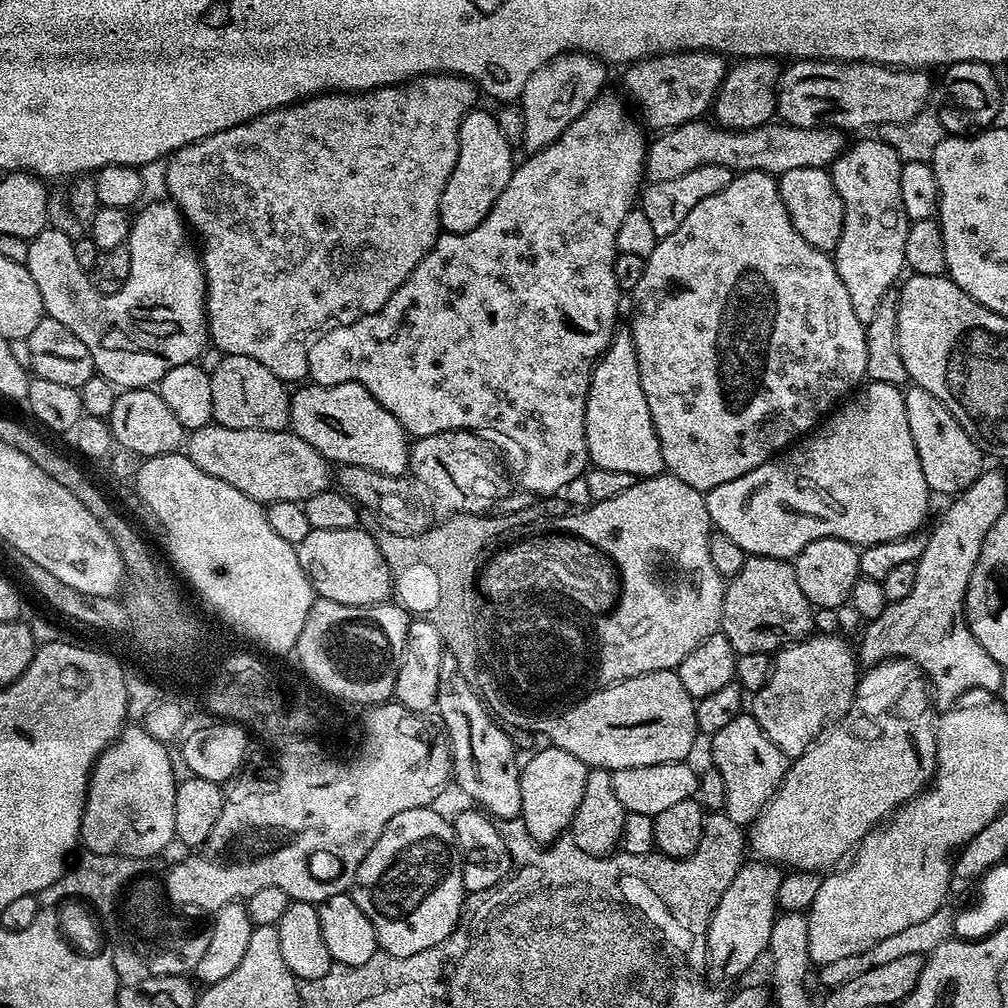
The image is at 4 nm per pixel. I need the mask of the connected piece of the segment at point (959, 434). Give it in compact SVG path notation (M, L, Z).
M912 386L904 392L904 401L910 434L914 437L914 450L918 450L918 462L922 462L922 474L926 477L928 489L933 493L941 492L947 498L967 490L985 471L985 453L972 441L970 434L962 430L954 414L934 398L934 394Z

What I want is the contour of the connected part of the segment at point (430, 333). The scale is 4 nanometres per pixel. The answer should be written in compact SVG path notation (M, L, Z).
M601 94L594 103L585 110L550 146L531 153L512 169L510 182L506 182L506 190L498 194L498 202L469 232L444 232L434 242L432 249L414 266L414 270L390 294L390 302L382 306L374 314L362 317L349 324L337 324L329 327L320 339L310 346L308 355L308 376L313 384L334 386L342 382L354 382L366 386L376 401L398 422L409 437L419 438L426 435L440 434L443 431L468 431L488 434L497 432L505 436L520 451L524 465L520 468L519 487L536 493L537 497L547 498L567 489L568 484L583 477L590 467L588 447L586 446L586 398L590 390L590 378L594 366L600 361L600 355L608 349L613 336L618 331L616 319L620 316L620 299L622 293L614 278L614 262L618 255L616 239L618 226L622 226L622 218L630 214L642 192L644 178L644 159L648 153L649 141L644 140L645 129L632 121L630 113L616 96Z

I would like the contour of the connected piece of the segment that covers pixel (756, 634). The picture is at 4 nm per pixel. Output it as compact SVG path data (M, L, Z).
M748 556L742 570L727 581L720 631L738 654L772 654L813 635L813 611L814 605L798 586L795 563L769 556Z

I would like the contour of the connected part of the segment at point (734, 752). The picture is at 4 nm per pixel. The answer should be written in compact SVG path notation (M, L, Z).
M741 714L738 718L734 718L734 722L728 723L722 730L718 730L718 734L714 734L710 738L710 744L712 744L711 763L719 774L722 774L725 783L724 813L736 824L751 825L752 821L756 820L763 812L765 806L772 801L772 796L780 788L780 784L790 767L789 757L784 756L782 750L778 750L778 746L774 746L774 742L770 742L770 738L762 730L762 726L758 726L756 717L751 714Z

